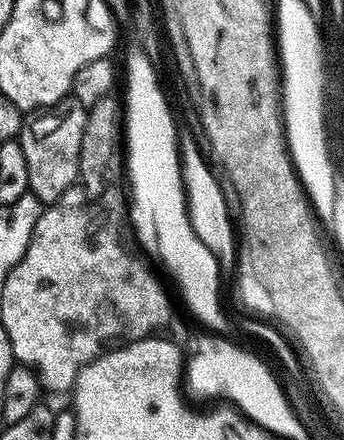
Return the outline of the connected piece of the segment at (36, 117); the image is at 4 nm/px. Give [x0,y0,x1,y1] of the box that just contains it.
[18,97,89,205]

